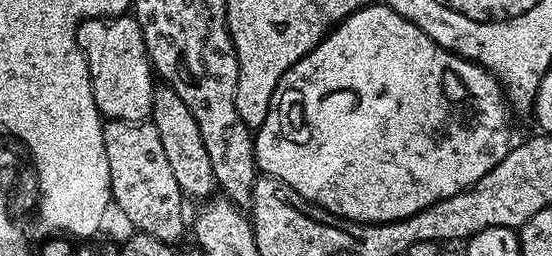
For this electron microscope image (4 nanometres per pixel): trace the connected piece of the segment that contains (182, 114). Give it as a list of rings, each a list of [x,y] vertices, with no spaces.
[[[156,87],[149,120],[150,123],[157,126],[161,146],[165,150],[169,167],[177,177],[184,197],[191,199],[192,196],[193,199],[199,200],[198,202],[206,201],[216,191],[217,185],[213,165],[209,163],[209,154],[205,150],[205,142],[201,142],[201,130],[197,130],[197,118],[193,118],[193,114],[189,114],[189,106],[185,106],[185,102],[181,102],[181,98],[177,98],[177,94],[172,88]]]

